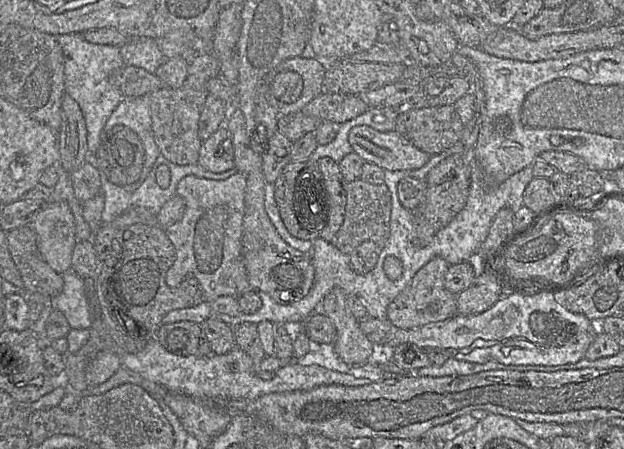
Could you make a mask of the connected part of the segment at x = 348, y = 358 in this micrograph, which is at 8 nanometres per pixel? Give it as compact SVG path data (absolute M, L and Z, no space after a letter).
M333 288L320 302L320 309L314 313L323 313L334 323L337 337L333 344L337 356L347 365L356 367L371 361L374 345L359 327L360 321L351 313L347 305L347 295L341 288Z

